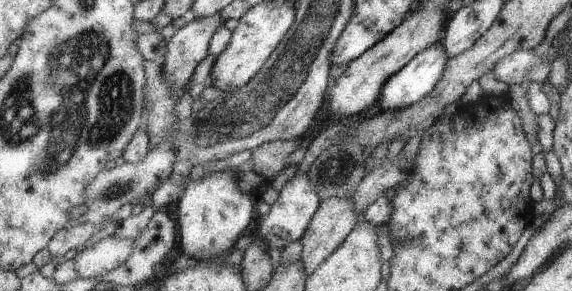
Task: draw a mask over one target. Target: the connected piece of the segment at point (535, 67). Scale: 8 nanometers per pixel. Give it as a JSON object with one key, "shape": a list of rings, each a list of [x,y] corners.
{"shape":[[[520,49],[502,59],[494,67],[494,75],[500,81],[508,85],[530,83],[544,83],[548,81],[548,75],[552,71],[553,62],[548,63],[546,59],[536,55],[532,50]]]}

